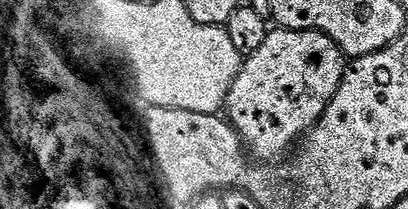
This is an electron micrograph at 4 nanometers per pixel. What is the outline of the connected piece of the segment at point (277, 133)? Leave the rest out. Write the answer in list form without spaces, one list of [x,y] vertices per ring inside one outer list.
[[[269,31],[266,42],[262,42],[254,55],[247,57],[240,65],[238,78],[234,78],[232,89],[228,92],[227,119],[244,141],[244,147],[249,153],[257,161],[268,162],[264,160],[272,160],[275,156],[282,155],[292,143],[295,145],[301,137],[312,131],[312,127],[320,121],[326,106],[334,98],[344,77],[345,67],[344,53],[326,34],[318,31]]]

